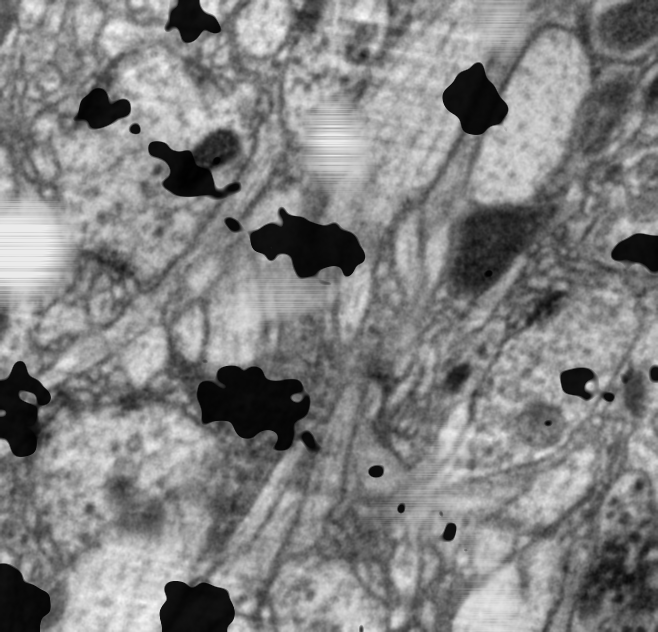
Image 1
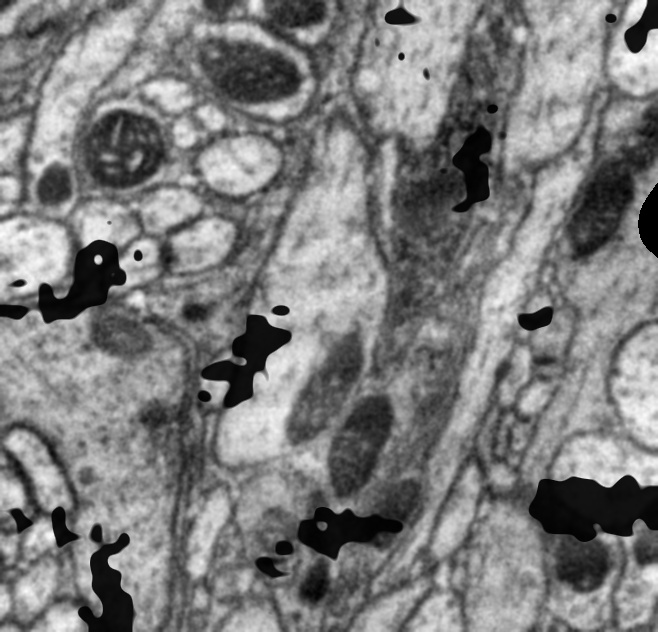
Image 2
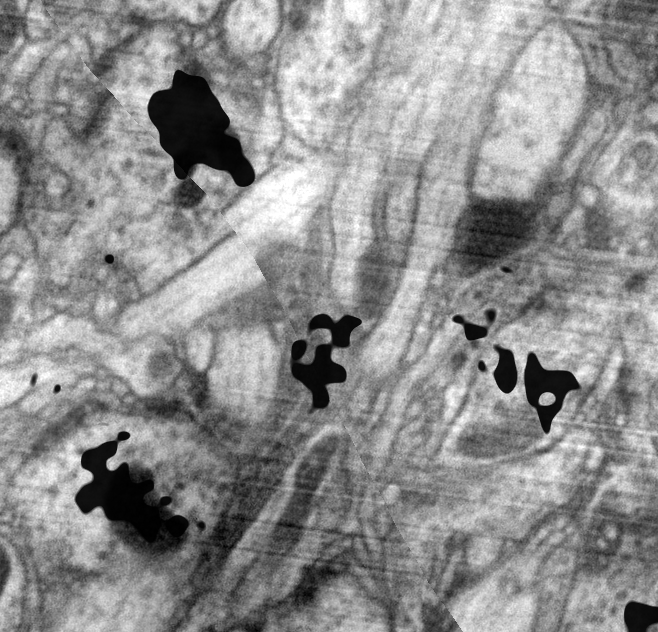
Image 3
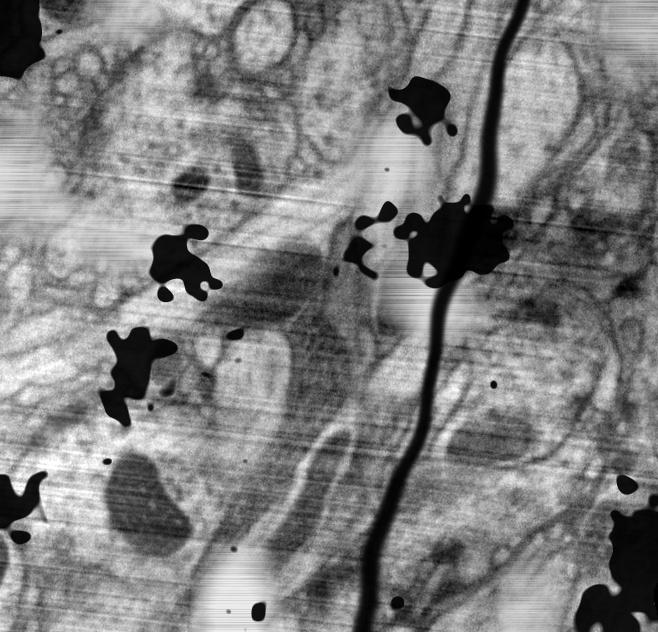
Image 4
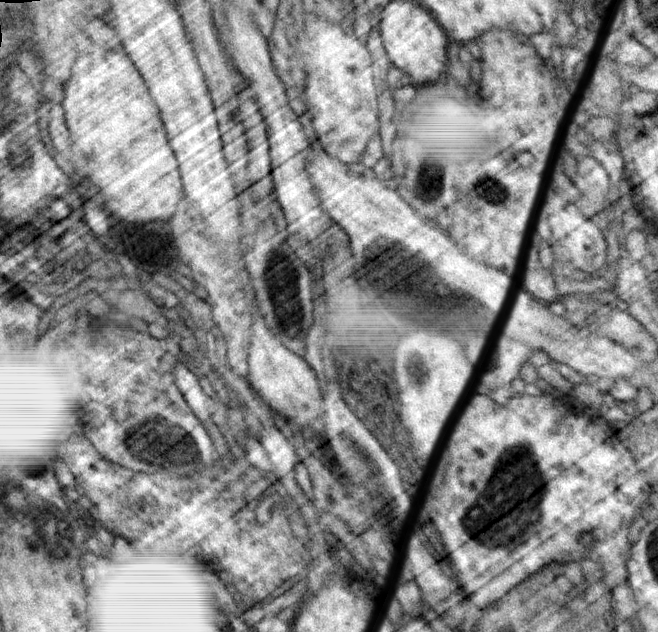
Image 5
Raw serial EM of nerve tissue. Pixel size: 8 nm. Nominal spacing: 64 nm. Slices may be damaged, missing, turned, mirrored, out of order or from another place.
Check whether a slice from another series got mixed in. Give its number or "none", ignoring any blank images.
2

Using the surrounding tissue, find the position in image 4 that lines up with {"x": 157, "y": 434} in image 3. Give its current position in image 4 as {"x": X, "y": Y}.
{"x": 162, "y": 427}

